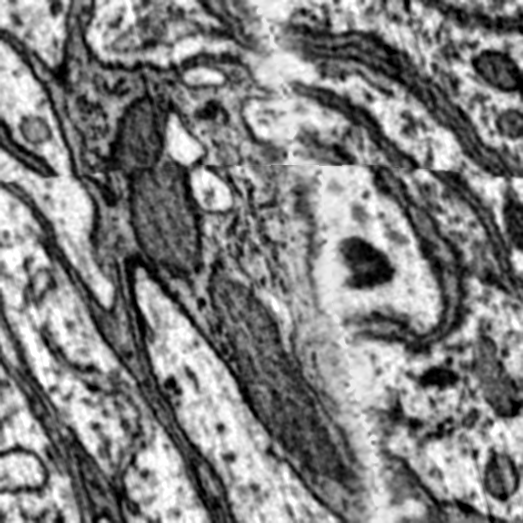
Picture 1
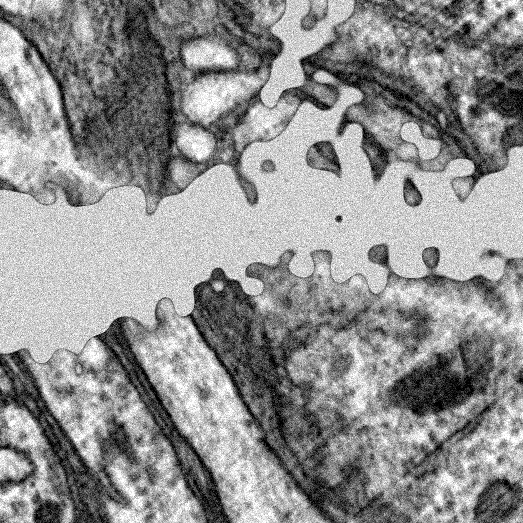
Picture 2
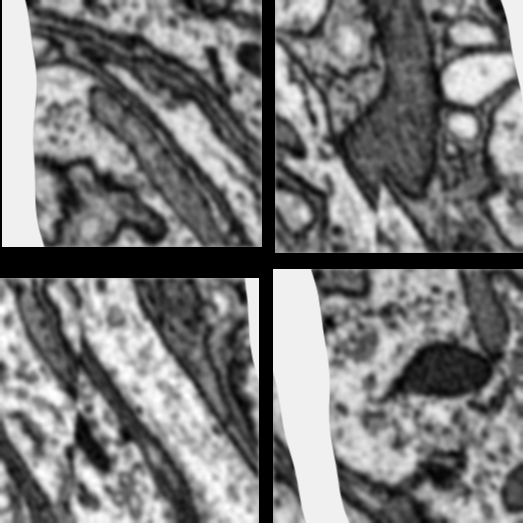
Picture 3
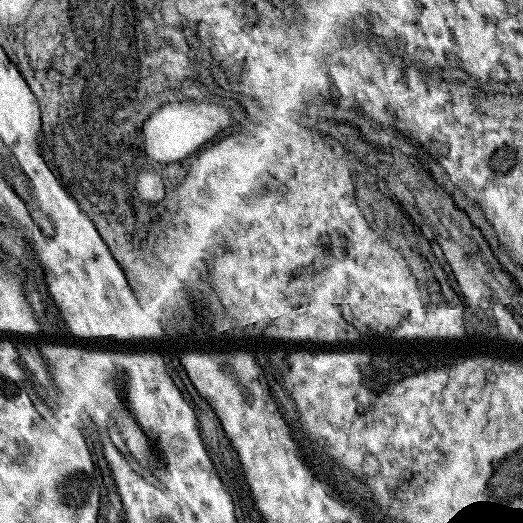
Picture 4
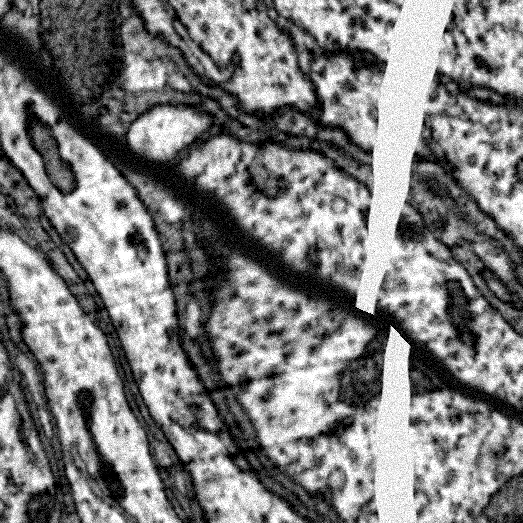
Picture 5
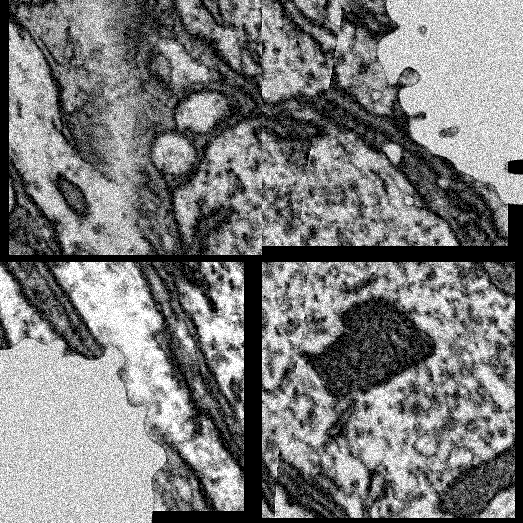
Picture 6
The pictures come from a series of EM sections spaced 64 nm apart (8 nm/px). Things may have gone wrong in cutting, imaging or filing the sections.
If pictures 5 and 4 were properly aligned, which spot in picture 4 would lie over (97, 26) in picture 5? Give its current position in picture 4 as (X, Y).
(113, 22)

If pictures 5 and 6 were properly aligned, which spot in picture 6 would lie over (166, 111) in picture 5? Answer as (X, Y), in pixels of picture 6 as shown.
(208, 92)

